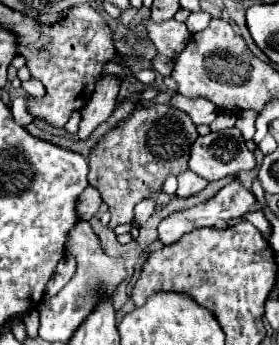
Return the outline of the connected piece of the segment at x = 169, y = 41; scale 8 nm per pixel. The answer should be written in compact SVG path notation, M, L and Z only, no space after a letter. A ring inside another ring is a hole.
M144 19L142 25L150 41L156 45L158 53L168 59L176 59L182 53L182 47L186 47L190 39L186 25L178 23L176 19L170 19L166 23L154 23L152 19Z

